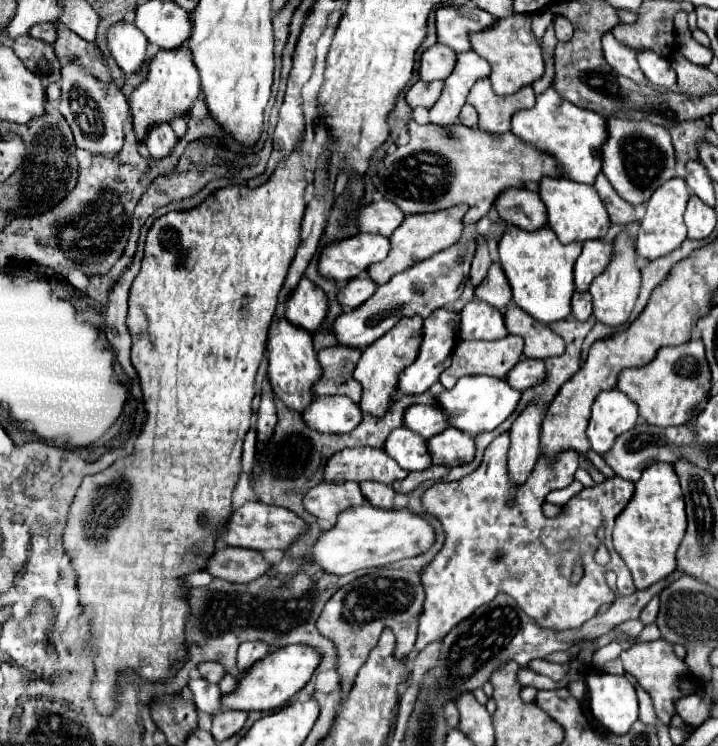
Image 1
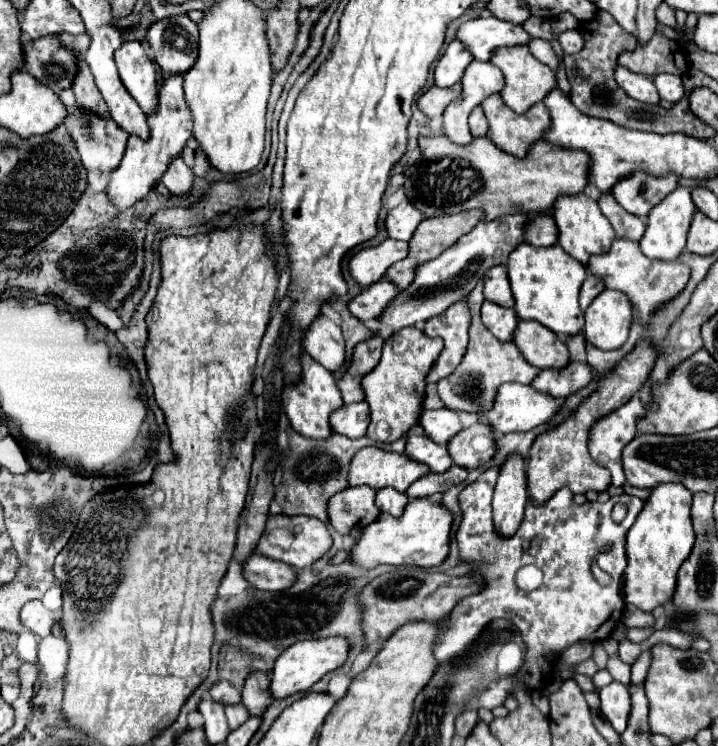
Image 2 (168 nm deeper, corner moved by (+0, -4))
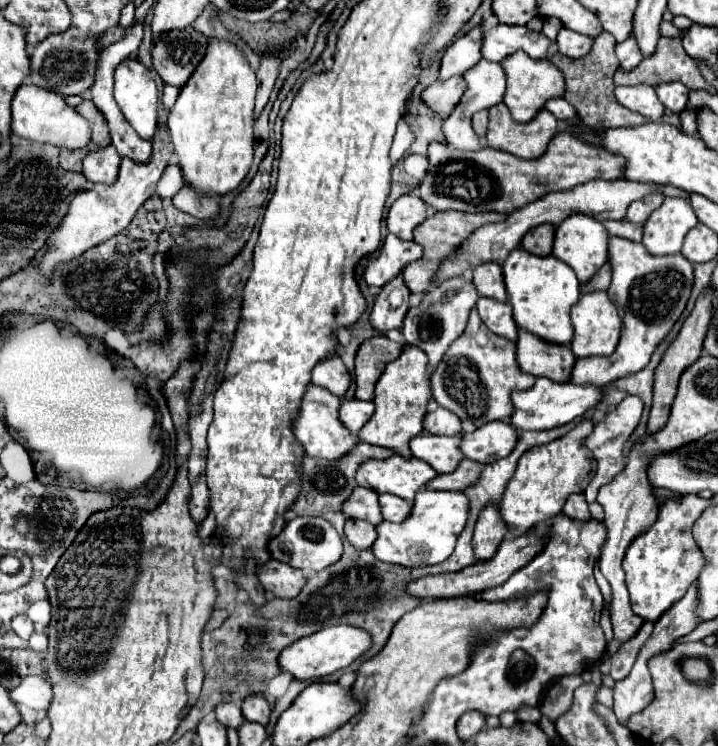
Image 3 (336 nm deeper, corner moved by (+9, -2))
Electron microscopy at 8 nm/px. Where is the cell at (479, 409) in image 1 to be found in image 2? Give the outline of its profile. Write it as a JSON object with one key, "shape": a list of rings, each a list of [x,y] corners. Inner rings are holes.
{"shape":[[[502,384],[494,402],[494,408],[490,412],[480,414],[480,422],[490,424],[496,434],[508,434],[508,432],[528,432],[536,426],[548,424],[564,404],[564,398],[554,398],[544,392],[534,390],[532,386],[524,384]]]}

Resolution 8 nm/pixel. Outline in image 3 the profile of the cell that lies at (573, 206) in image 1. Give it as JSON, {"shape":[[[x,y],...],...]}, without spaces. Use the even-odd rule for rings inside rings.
{"shape":[[[573,212],[555,228],[553,256],[563,260],[565,264],[569,264],[575,270],[579,282],[587,282],[587,278],[591,278],[595,274],[595,270],[599,270],[607,262],[607,240],[609,240],[609,234],[599,220],[595,220],[587,214]]]}

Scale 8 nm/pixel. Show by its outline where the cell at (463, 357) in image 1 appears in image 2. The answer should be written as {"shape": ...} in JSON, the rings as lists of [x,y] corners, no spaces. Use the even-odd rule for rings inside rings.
{"shape":[[[482,280],[476,284],[476,288],[468,294],[468,308],[470,308],[470,314],[472,314],[472,326],[470,326],[470,342],[468,342],[468,348],[466,348],[466,354],[460,362],[460,366],[446,378],[442,378],[438,382],[438,394],[442,398],[442,402],[446,404],[446,408],[450,410],[462,410],[462,412],[474,412],[474,414],[480,414],[480,412],[488,412],[488,408],[492,408],[494,400],[496,400],[496,388],[504,382],[520,382],[520,384],[530,384],[538,374],[540,370],[530,366],[524,356],[518,352],[516,344],[514,342],[500,342],[480,320],[480,306],[484,302],[484,296],[482,296]],[[464,382],[474,382],[474,386],[464,392],[464,394],[456,394],[456,386],[458,384],[464,384]]]}

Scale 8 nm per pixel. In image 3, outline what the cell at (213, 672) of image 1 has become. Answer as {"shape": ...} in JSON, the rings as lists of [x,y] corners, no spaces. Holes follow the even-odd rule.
{"shape":[[[221,702],[215,706],[215,716],[221,724],[225,726],[233,726],[237,728],[241,722],[243,722],[243,714],[241,710],[233,704],[233,702]]]}

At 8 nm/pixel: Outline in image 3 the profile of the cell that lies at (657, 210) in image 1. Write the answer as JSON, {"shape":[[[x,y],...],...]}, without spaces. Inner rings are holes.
{"shape":[[[665,198],[643,224],[643,246],[651,254],[677,254],[685,234],[697,224],[697,216],[685,198]]]}

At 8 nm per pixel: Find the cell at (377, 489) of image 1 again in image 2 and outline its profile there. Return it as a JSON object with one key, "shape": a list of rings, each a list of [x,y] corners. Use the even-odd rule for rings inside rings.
{"shape":[[[384,488],[384,490],[378,490],[376,494],[376,506],[382,512],[388,512],[392,516],[400,516],[406,504],[408,504],[408,496],[402,492],[396,492],[394,488]]]}

